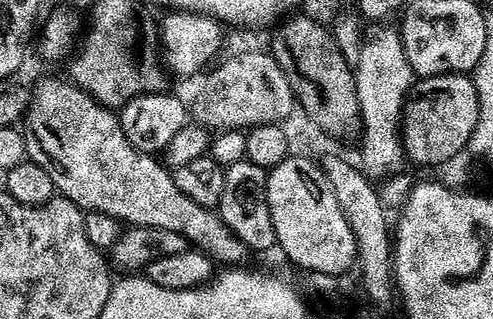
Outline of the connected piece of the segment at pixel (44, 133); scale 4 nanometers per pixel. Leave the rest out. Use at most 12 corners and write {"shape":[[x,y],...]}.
{"shape":[[67,79],[25,123],[87,213],[173,231],[219,267],[249,251]]}

